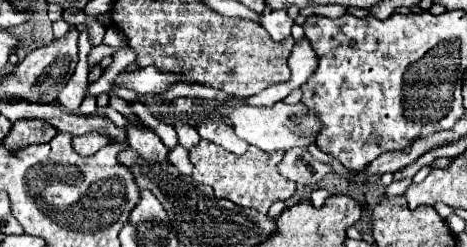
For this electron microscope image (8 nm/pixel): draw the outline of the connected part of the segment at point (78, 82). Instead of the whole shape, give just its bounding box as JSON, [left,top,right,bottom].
[59,27,91,113]

